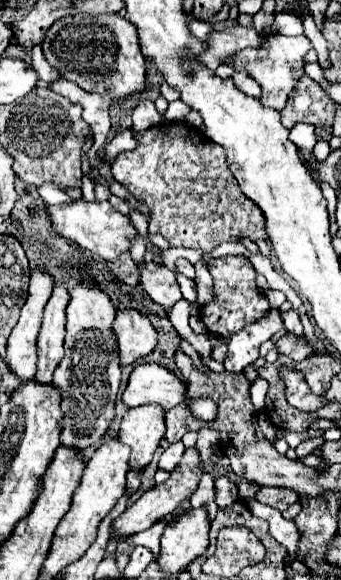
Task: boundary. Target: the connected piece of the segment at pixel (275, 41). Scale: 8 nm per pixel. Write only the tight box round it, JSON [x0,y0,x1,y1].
[226,34,312,110]

